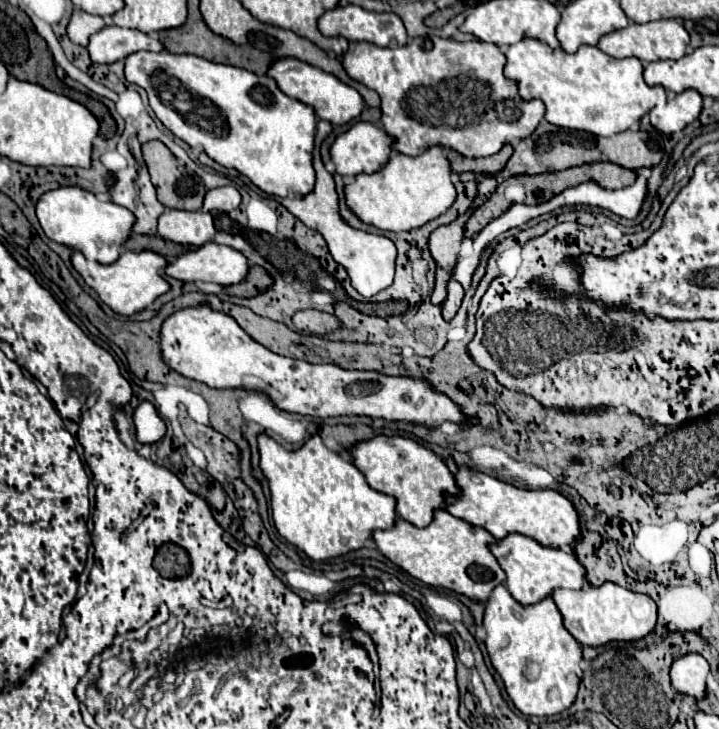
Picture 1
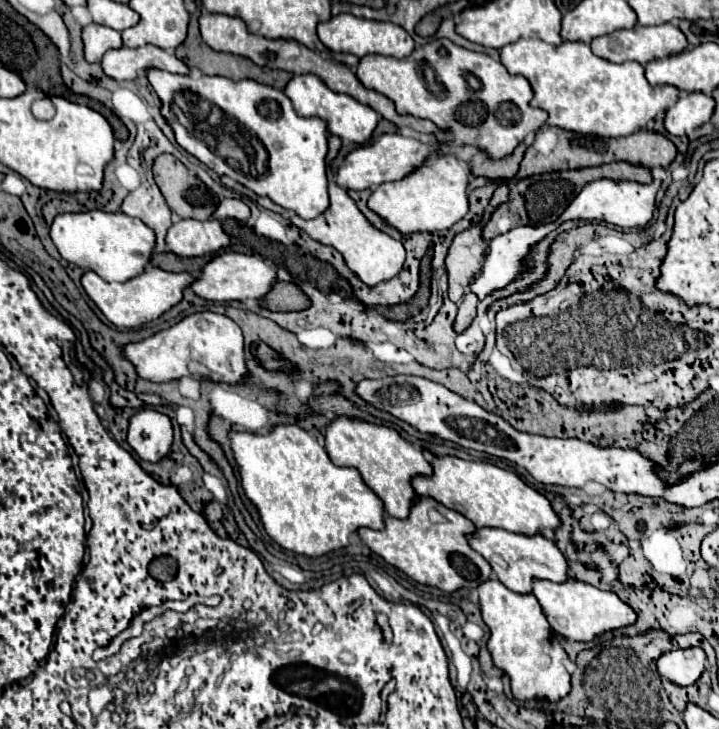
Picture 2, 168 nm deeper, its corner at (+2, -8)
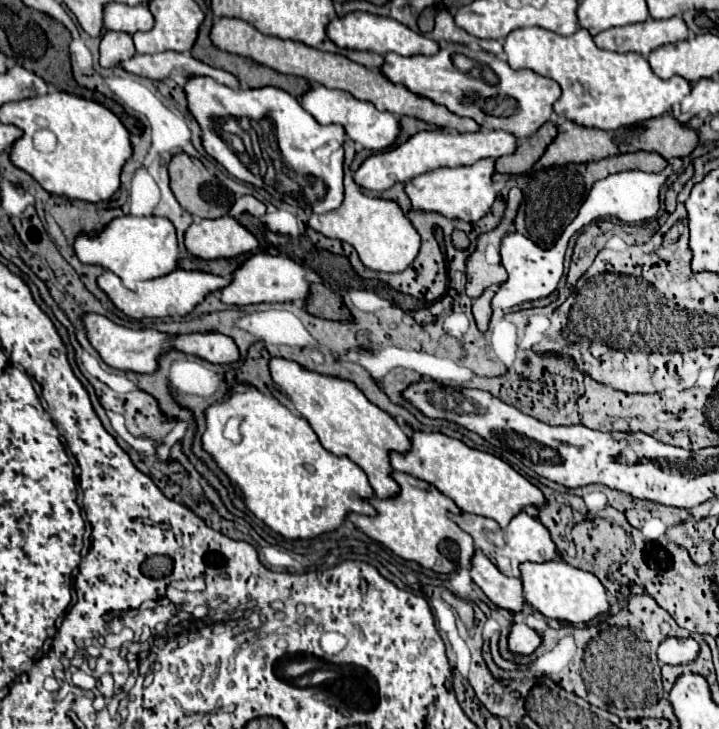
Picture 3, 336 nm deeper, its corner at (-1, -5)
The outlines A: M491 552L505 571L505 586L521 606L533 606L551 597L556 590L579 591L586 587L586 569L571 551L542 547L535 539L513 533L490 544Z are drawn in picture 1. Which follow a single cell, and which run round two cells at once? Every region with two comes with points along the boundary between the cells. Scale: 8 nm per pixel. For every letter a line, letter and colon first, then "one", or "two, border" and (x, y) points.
A: one

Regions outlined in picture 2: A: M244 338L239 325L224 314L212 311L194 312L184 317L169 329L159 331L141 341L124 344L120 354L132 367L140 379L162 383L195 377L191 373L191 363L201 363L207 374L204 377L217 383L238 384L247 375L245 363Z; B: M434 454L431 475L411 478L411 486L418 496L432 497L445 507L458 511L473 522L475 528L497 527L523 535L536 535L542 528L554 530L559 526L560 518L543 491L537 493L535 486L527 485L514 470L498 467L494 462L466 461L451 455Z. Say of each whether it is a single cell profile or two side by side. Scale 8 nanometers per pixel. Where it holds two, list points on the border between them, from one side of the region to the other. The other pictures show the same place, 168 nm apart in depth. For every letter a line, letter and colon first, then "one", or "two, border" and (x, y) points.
A: one
B: one

